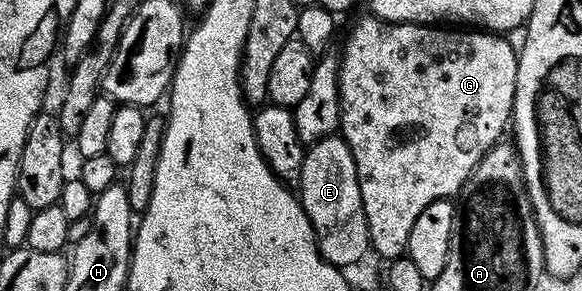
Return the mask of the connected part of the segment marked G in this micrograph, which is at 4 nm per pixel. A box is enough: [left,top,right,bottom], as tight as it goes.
[339,16,518,260]

